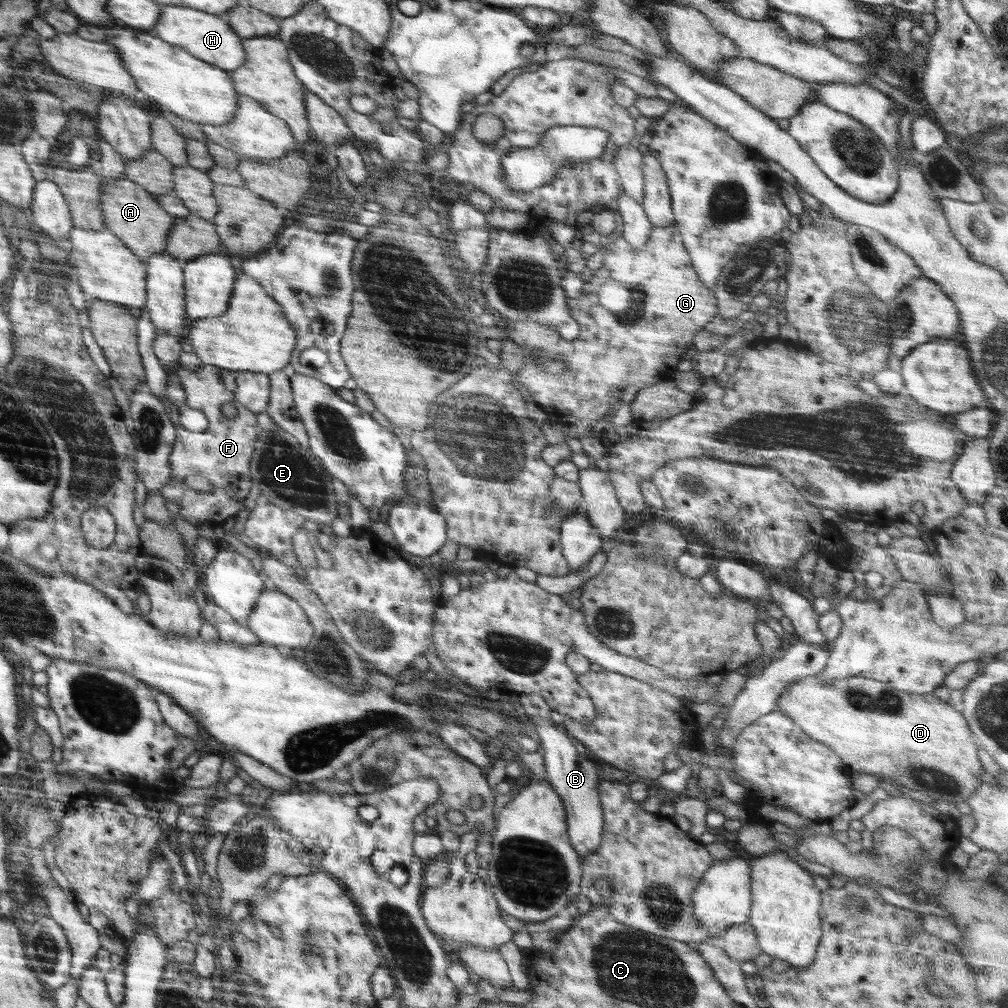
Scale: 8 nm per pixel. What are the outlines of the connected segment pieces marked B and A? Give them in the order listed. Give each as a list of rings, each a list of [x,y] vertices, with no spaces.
[[[519,693],[519,702],[528,716],[528,722],[533,725],[534,733],[540,738],[547,780],[552,784],[552,788],[556,790],[555,794],[558,794],[564,805],[570,845],[581,856],[580,860],[584,860],[584,857],[594,853],[602,842],[604,813],[602,813],[600,791],[598,791],[600,783],[598,769],[590,755],[578,753],[570,741],[569,734],[552,721],[550,716],[552,710],[542,696],[536,693]]]
[[[125,177],[116,182],[106,182],[101,206],[105,228],[121,238],[142,261],[146,262],[150,256],[165,252],[168,232],[172,230],[175,218],[158,205],[157,199],[145,187]]]

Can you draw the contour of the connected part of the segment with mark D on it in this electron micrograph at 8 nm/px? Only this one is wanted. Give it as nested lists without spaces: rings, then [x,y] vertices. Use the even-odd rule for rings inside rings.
[[[812,675],[788,686],[778,698],[775,708],[794,719],[794,724],[808,737],[830,747],[842,762],[846,762],[851,772],[878,775],[879,780],[892,778],[902,791],[916,790],[934,800],[959,804],[967,801],[966,798],[970,799],[982,782],[980,776],[984,770],[978,760],[977,741],[968,728],[966,719],[959,708],[952,707],[933,693],[909,693],[895,689],[890,683],[862,676],[848,676],[820,684],[820,676]]]

